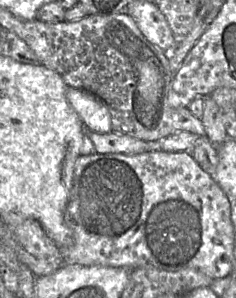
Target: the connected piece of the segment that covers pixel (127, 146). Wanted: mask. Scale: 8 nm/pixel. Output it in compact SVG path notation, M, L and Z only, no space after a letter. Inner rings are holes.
M86 131L86 135L93 142L97 154L140 154L148 152L148 142L131 138L128 136L105 133L100 134L93 131Z

